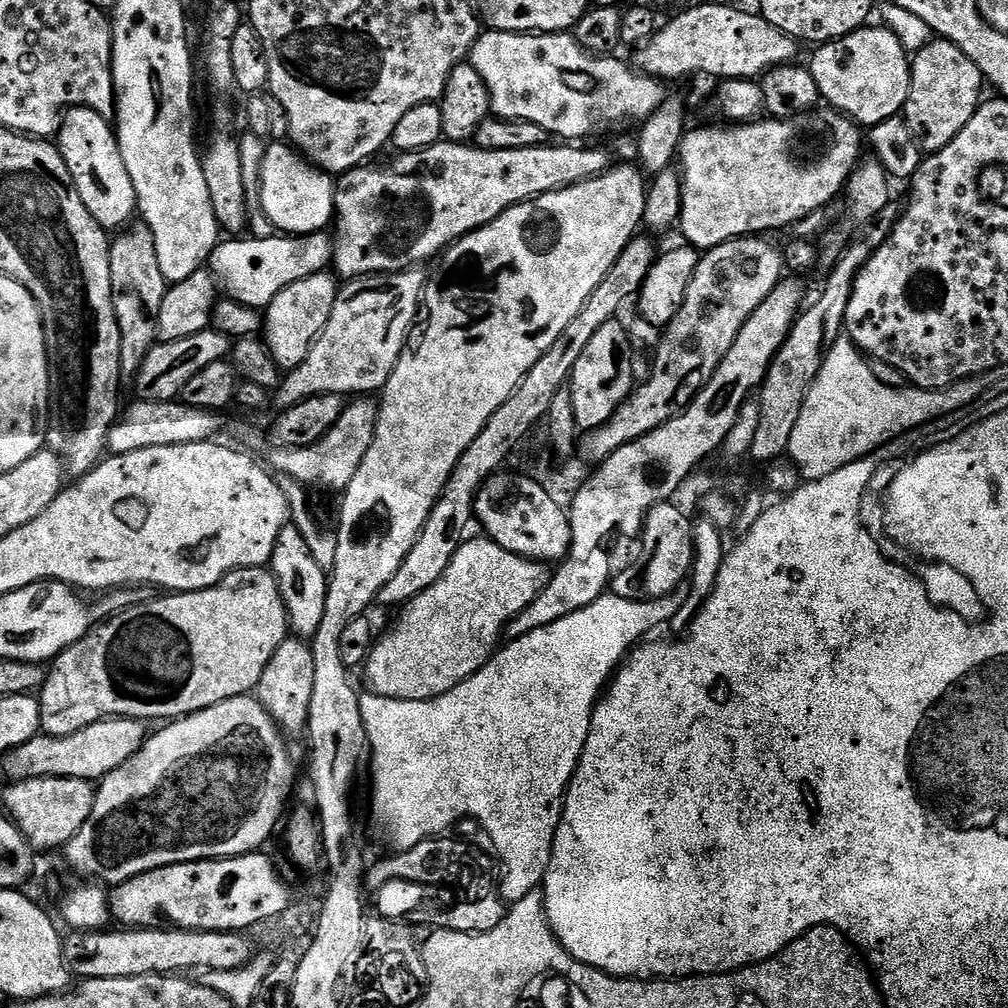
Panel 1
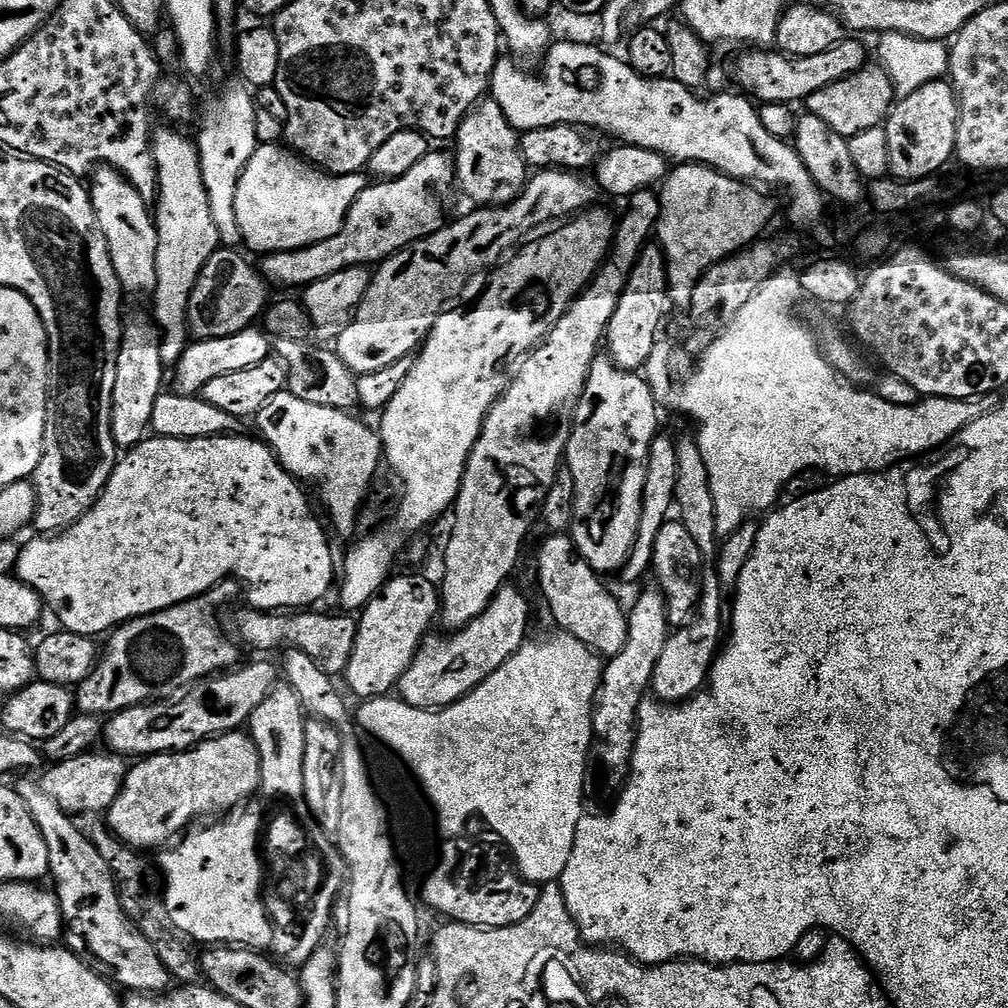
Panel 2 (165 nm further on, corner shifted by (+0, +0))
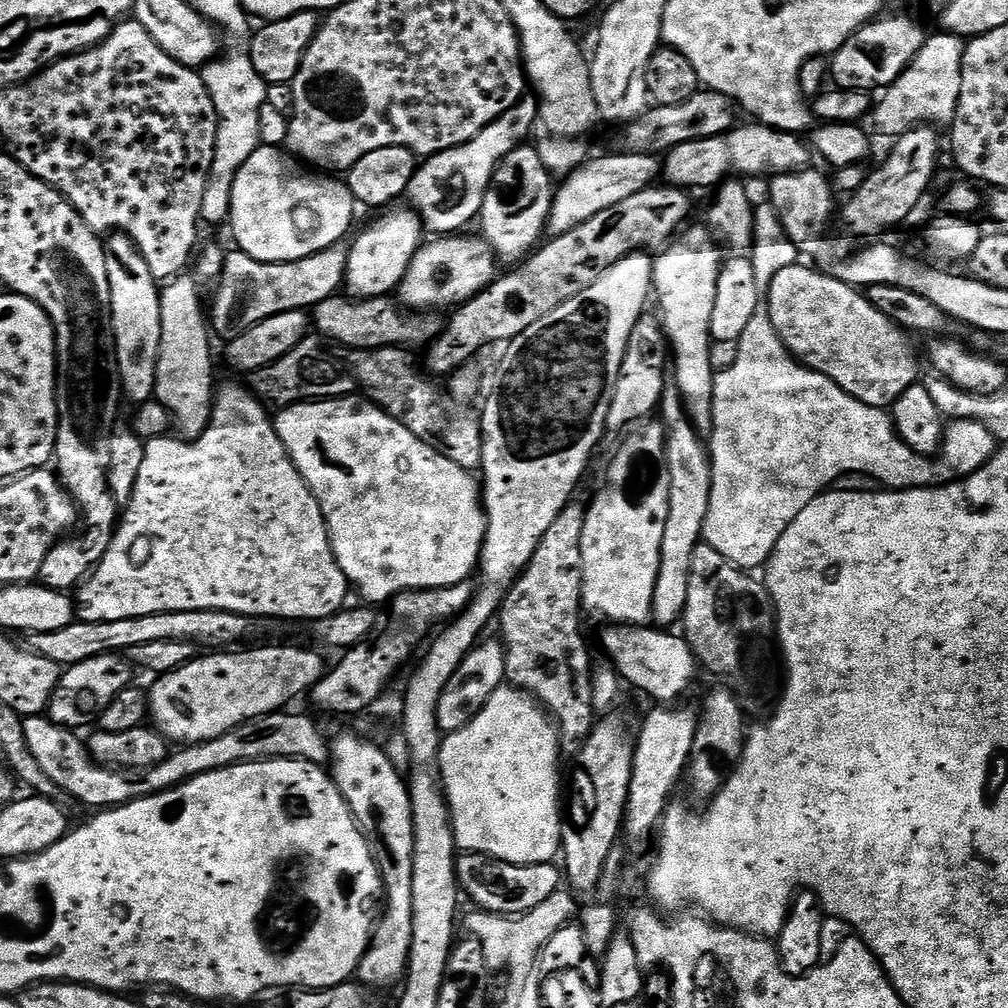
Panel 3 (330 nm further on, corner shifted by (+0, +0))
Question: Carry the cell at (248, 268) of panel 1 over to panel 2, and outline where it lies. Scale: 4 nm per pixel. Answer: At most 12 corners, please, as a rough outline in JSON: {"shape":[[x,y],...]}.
{"shape":[[429,150],[369,183],[338,234],[267,253],[269,285],[303,290],[379,265],[444,227],[455,159]]}

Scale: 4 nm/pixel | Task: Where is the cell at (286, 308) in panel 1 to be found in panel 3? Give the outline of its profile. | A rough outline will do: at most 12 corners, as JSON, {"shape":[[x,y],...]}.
{"shape":[[415,211],[350,244],[343,282],[369,300],[399,289],[426,240]]}

